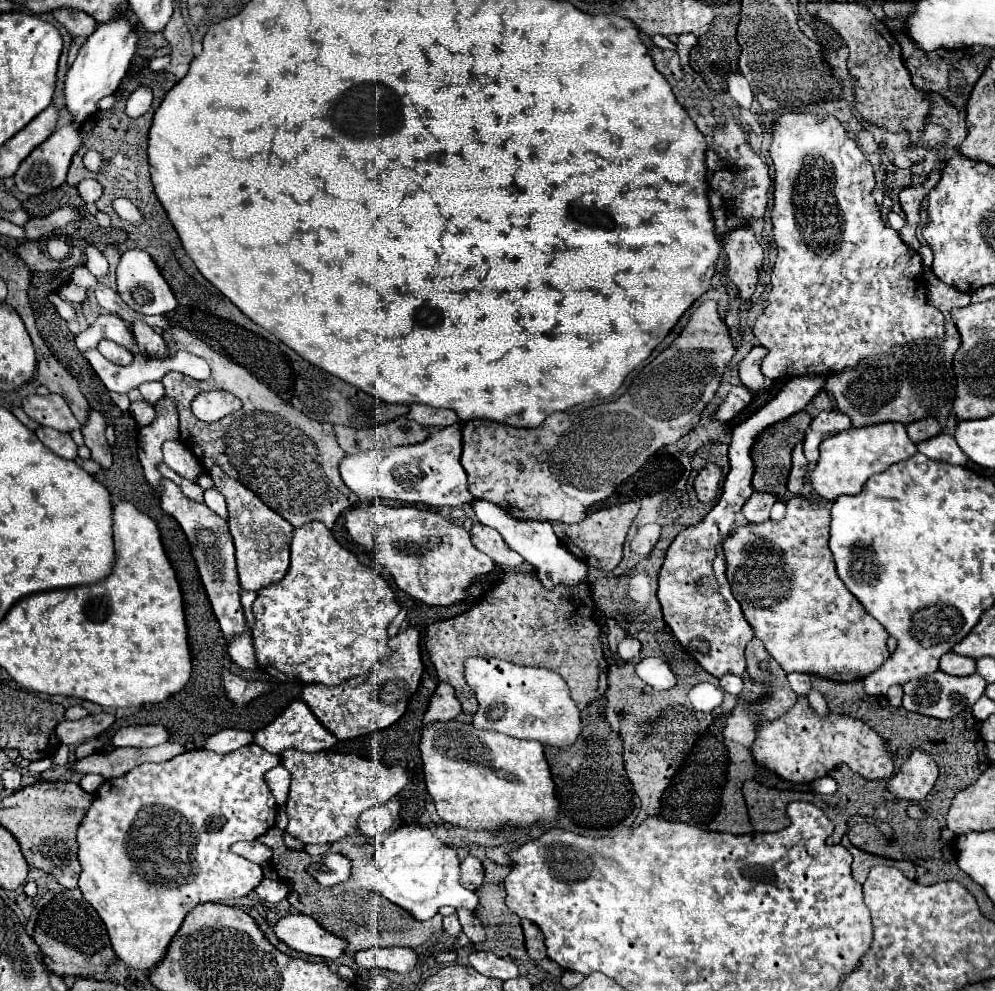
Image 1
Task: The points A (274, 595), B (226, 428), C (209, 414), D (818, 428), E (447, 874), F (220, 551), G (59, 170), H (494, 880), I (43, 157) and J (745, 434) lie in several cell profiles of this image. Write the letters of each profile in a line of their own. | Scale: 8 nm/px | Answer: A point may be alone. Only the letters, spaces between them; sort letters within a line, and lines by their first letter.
A
B
C
D
E
F
G I
H
J

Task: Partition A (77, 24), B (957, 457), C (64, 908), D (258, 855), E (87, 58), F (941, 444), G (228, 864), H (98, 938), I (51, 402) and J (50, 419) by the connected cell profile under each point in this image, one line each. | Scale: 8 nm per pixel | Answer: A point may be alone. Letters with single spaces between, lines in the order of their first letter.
A
B F
C H
D
E
G
I J

